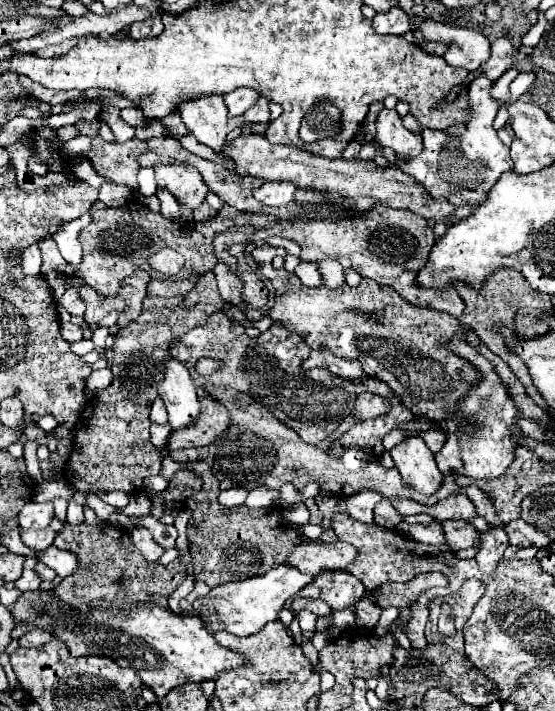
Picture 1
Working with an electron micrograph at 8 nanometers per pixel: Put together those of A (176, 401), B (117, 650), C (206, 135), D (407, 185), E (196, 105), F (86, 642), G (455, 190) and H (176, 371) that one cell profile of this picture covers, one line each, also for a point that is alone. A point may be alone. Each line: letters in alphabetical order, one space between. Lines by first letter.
A H
B F
C E
D
G

